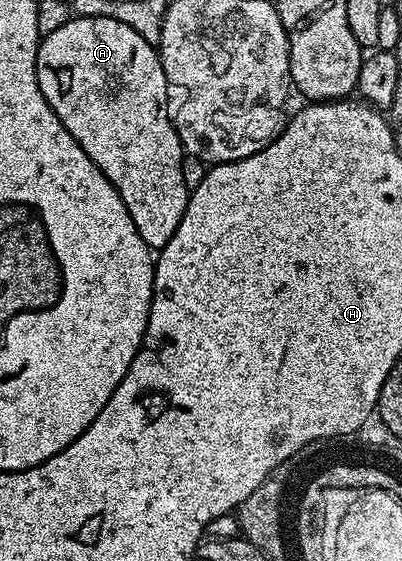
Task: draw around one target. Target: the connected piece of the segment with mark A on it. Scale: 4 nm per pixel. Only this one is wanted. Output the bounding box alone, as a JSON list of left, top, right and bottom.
[37,16,189,248]

